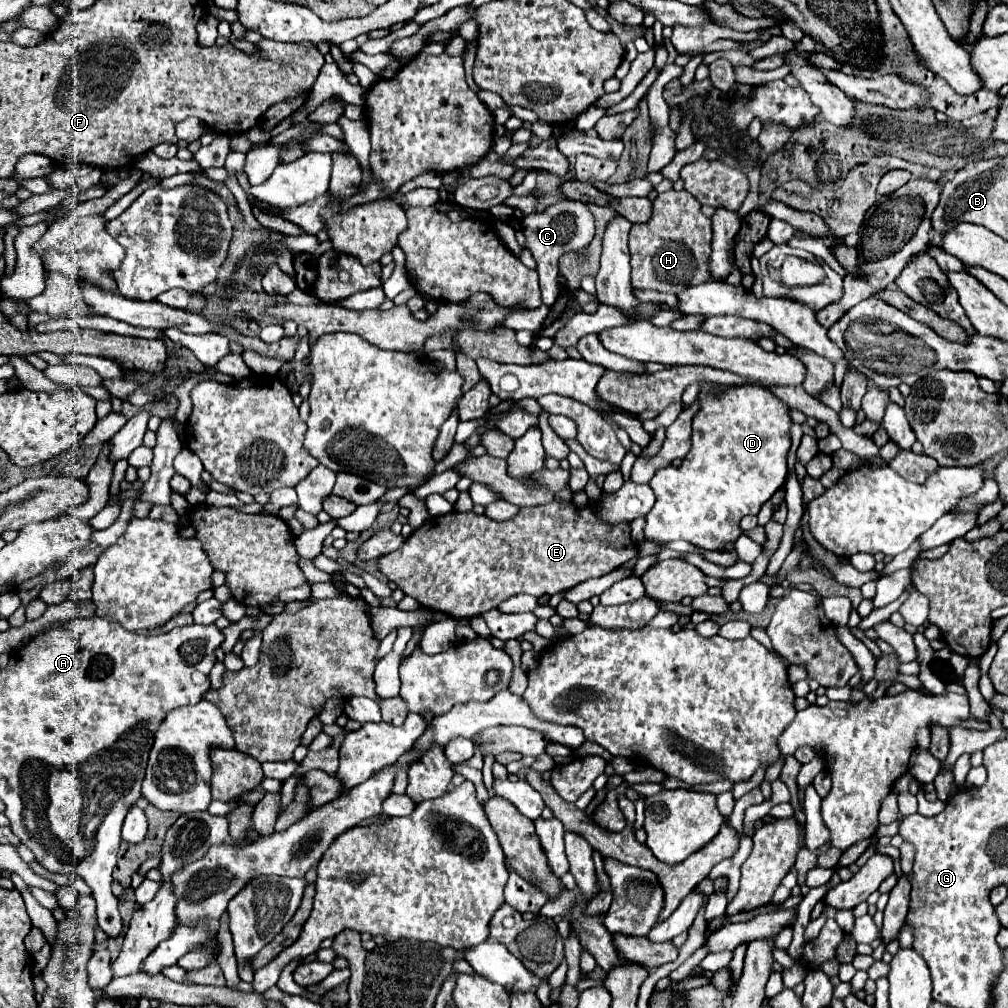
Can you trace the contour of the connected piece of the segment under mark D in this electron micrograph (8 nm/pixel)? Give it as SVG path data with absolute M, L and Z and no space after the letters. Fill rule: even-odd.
M701 381L697 395L701 405L693 417L693 447L679 467L661 467L649 481L657 501L645 515L645 539L655 541L689 541L703 549L721 549L725 543L735 541L741 535L739 521L743 515L757 515L761 505L773 497L773 493L785 483L787 457L791 451L791 415L789 407L777 399L767 387L745 385L721 385Z

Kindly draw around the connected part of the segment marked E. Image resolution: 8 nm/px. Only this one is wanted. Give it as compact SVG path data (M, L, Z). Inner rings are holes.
M551 501L549 505L539 507L525 507L515 519L503 523L493 521L487 515L451 511L447 515L427 519L411 533L411 537L405 539L397 551L383 555L379 567L389 581L397 583L405 595L417 599L423 607L443 611L457 619L471 619L497 607L513 595L555 595L557 591L571 589L589 577L601 577L621 567L625 561L637 555L637 545L631 541L629 531L629 523L607 525L595 519L591 505L577 511L573 503L559 501Z

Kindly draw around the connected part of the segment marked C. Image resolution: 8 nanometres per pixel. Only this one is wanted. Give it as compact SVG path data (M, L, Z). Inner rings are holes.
M561 199L555 205L549 205L543 213L529 213L521 219L523 233L525 233L525 245L533 253L537 261L537 273L539 273L539 285L541 285L541 297L545 305L553 305L559 295L559 283L557 283L557 261L567 251L581 251L585 249L593 235L595 235L595 217L581 201Z

